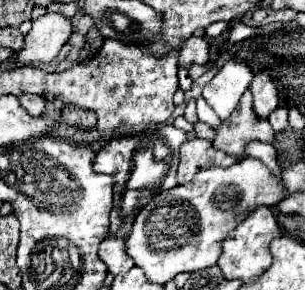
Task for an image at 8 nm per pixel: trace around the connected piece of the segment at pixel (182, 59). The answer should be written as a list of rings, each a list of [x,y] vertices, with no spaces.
[[[192,37],[188,39],[182,49],[180,49],[180,57],[178,57],[178,63],[182,67],[188,67],[190,63],[198,63],[198,65],[204,65],[208,63],[210,57],[208,57],[208,41],[206,39],[200,39],[200,37]]]

